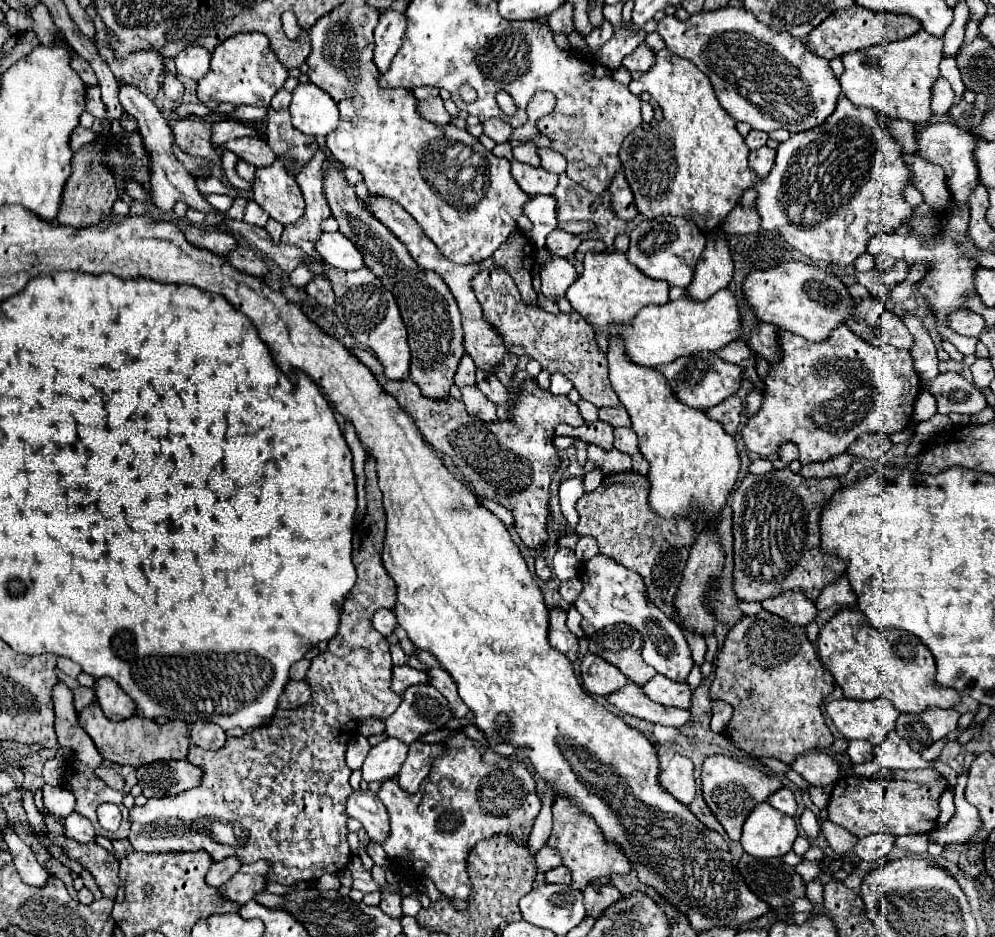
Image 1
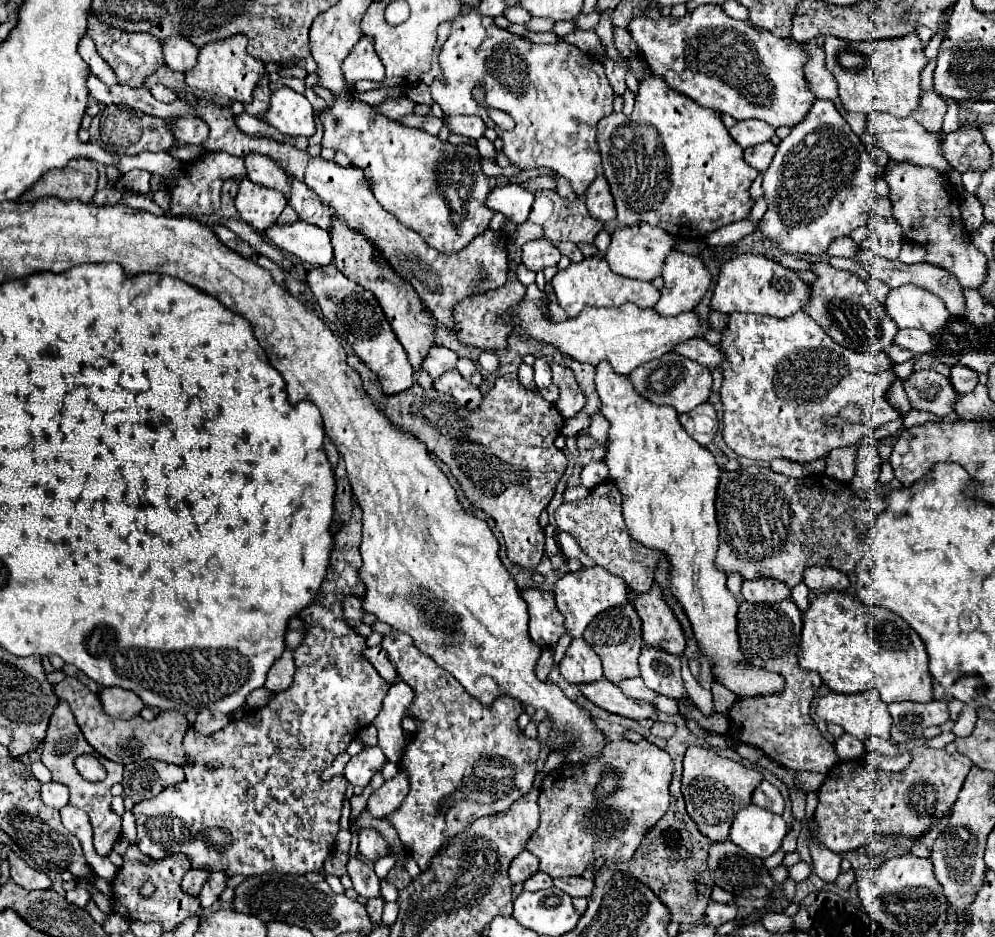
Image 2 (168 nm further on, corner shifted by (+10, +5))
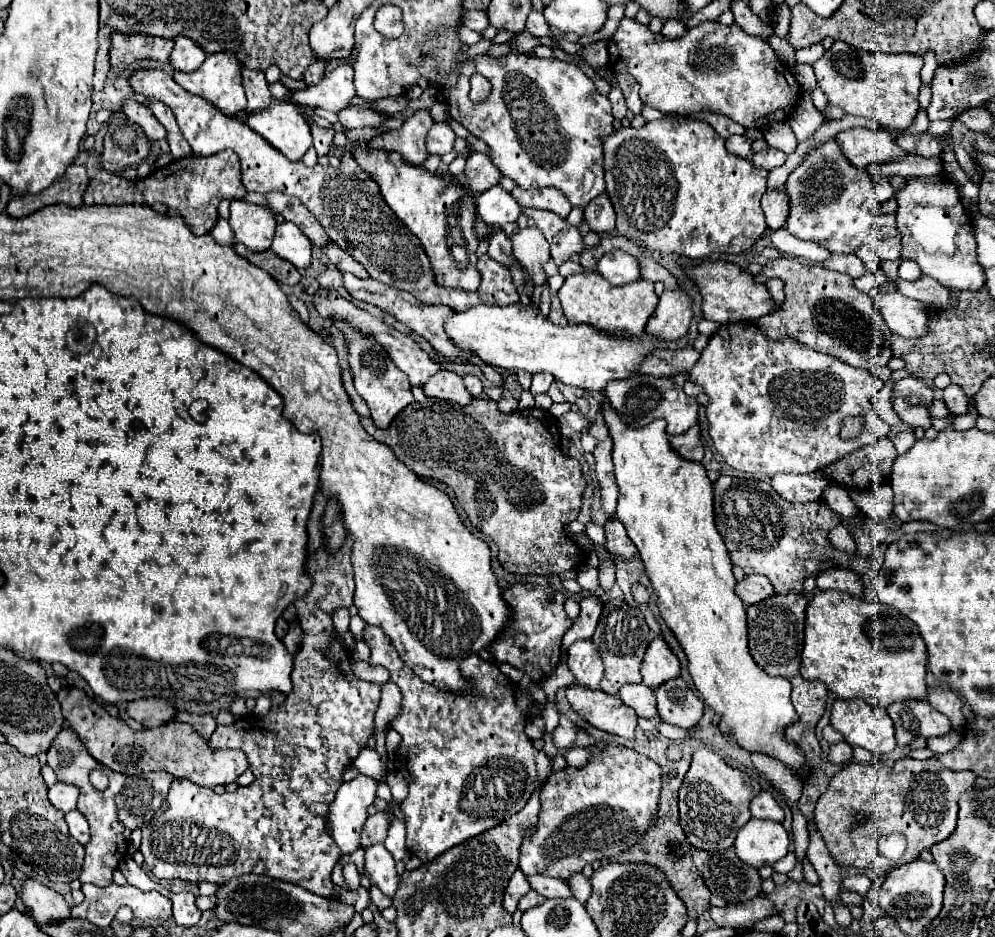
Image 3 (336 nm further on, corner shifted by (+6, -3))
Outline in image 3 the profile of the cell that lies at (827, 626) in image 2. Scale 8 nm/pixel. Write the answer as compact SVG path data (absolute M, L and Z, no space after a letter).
M816 592L806 606L806 630L800 674L804 680L822 680L838 698L864 698L870 706L886 708L896 700L926 698L926 644L918 626L892 606L882 602L866 602L862 598L838 592Z

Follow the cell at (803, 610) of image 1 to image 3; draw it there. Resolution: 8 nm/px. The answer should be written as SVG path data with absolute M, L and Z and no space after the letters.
M750 574L750 576L744 576L738 584L736 584L736 596L740 596L740 600L744 604L756 604L756 602L762 602L764 598L772 596L774 590L772 590L772 584L768 582L768 578L760 576L760 574Z

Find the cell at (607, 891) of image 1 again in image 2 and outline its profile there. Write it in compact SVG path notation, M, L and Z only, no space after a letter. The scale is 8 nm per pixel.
M574 876L574 878L558 878L554 880L556 888L564 890L568 896L576 898L576 896L590 896L594 890L594 880L586 880L582 876Z

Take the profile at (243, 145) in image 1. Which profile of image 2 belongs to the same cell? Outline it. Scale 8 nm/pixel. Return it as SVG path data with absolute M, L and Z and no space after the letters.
M252 152L252 154L246 154L244 160L246 160L248 178L252 178L252 182L264 184L268 188L276 188L276 190L284 192L284 196L288 198L286 174L284 174L284 170L280 170L280 166L272 158Z

